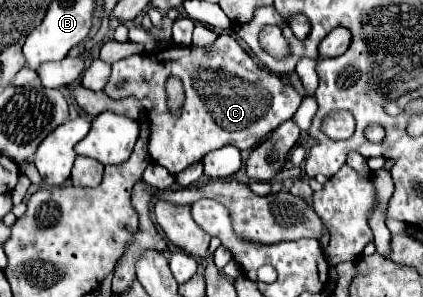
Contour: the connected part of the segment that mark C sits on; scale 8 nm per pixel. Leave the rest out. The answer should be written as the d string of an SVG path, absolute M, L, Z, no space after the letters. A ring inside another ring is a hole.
M228 33L218 35L210 47L172 45L116 61L104 93L110 99L140 99L150 121L148 153L154 163L166 167L172 175L178 175L188 165L198 163L206 153L226 145L234 145L240 151L254 149L278 125L292 119L304 99L296 87L284 85L276 73L256 65ZM170 75L180 77L184 83L186 101L182 115L172 115L166 107L164 85ZM120 81L126 83L118 89L116 85Z

